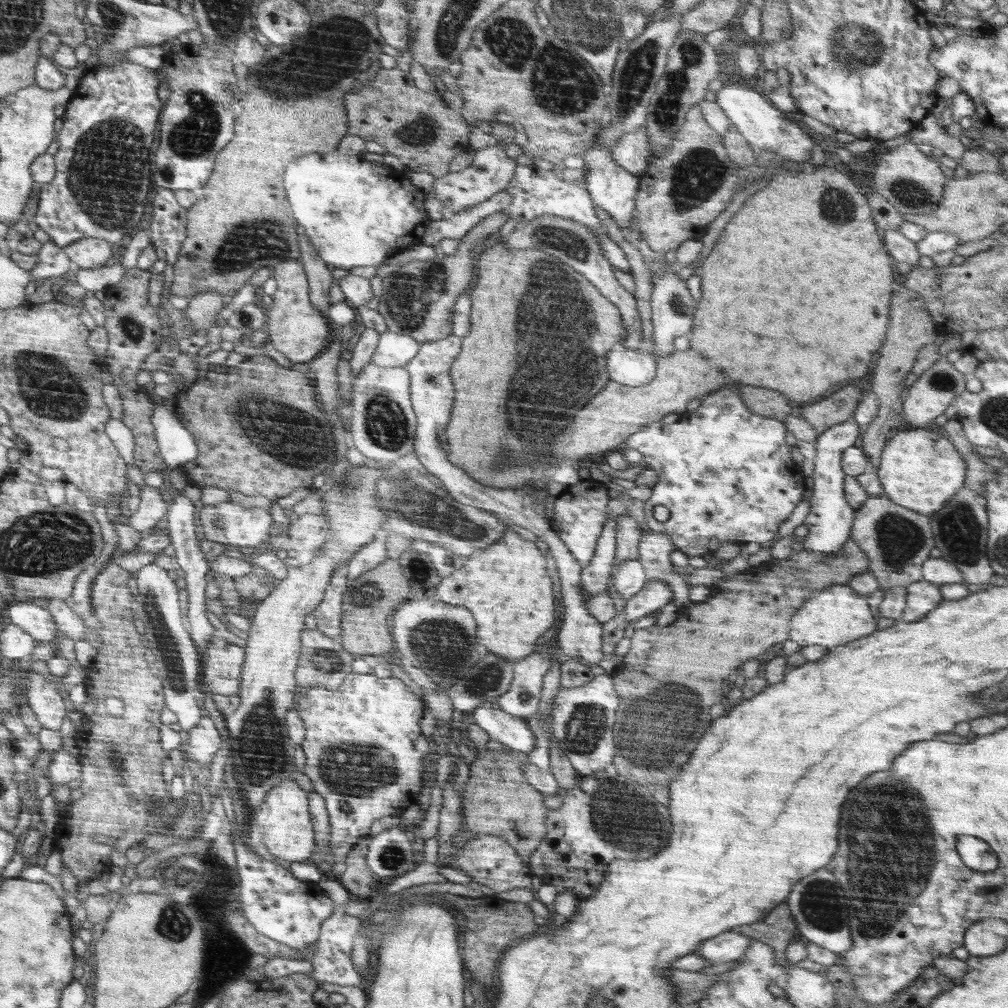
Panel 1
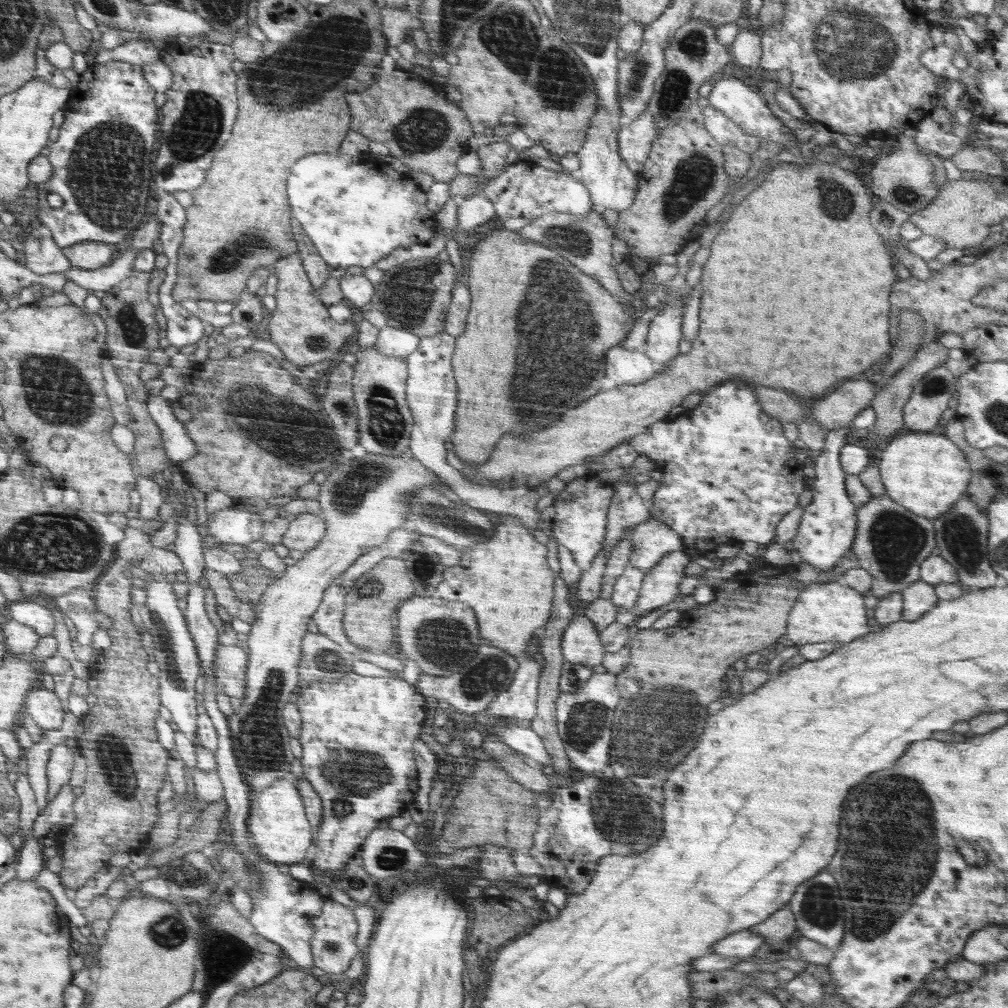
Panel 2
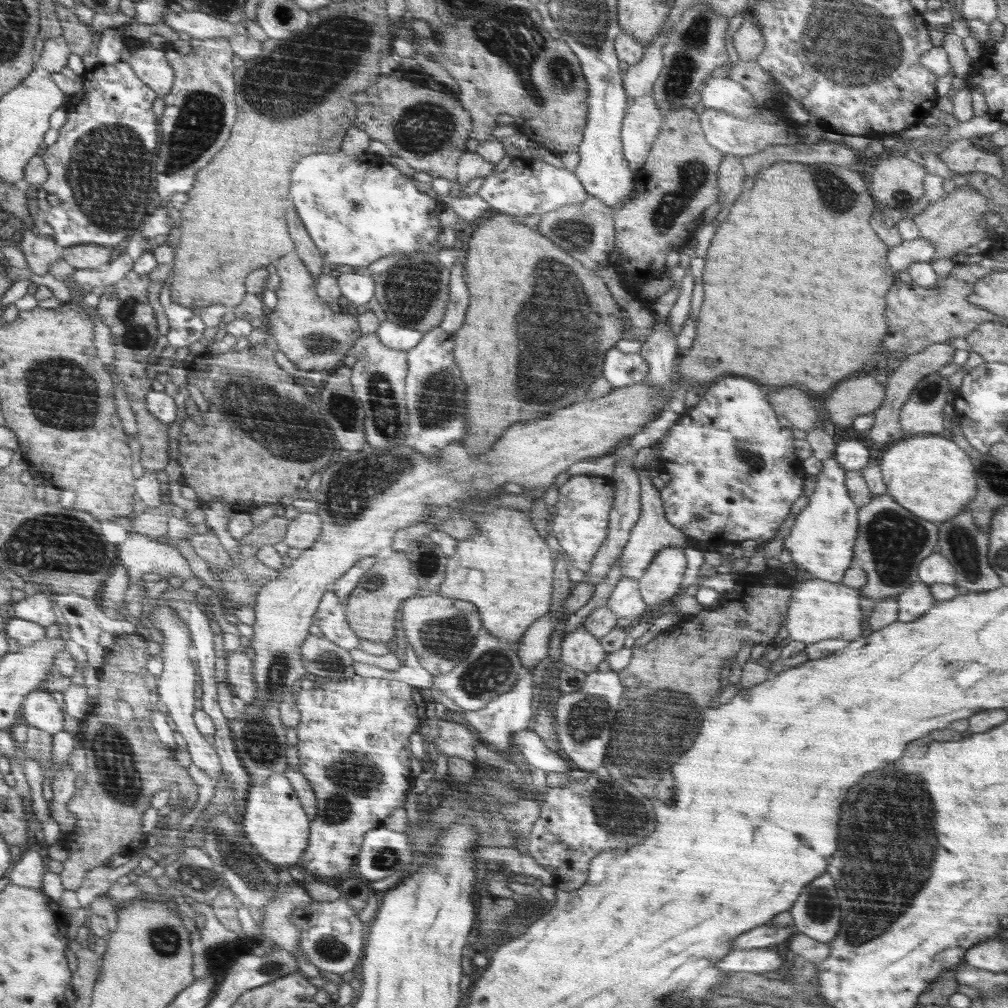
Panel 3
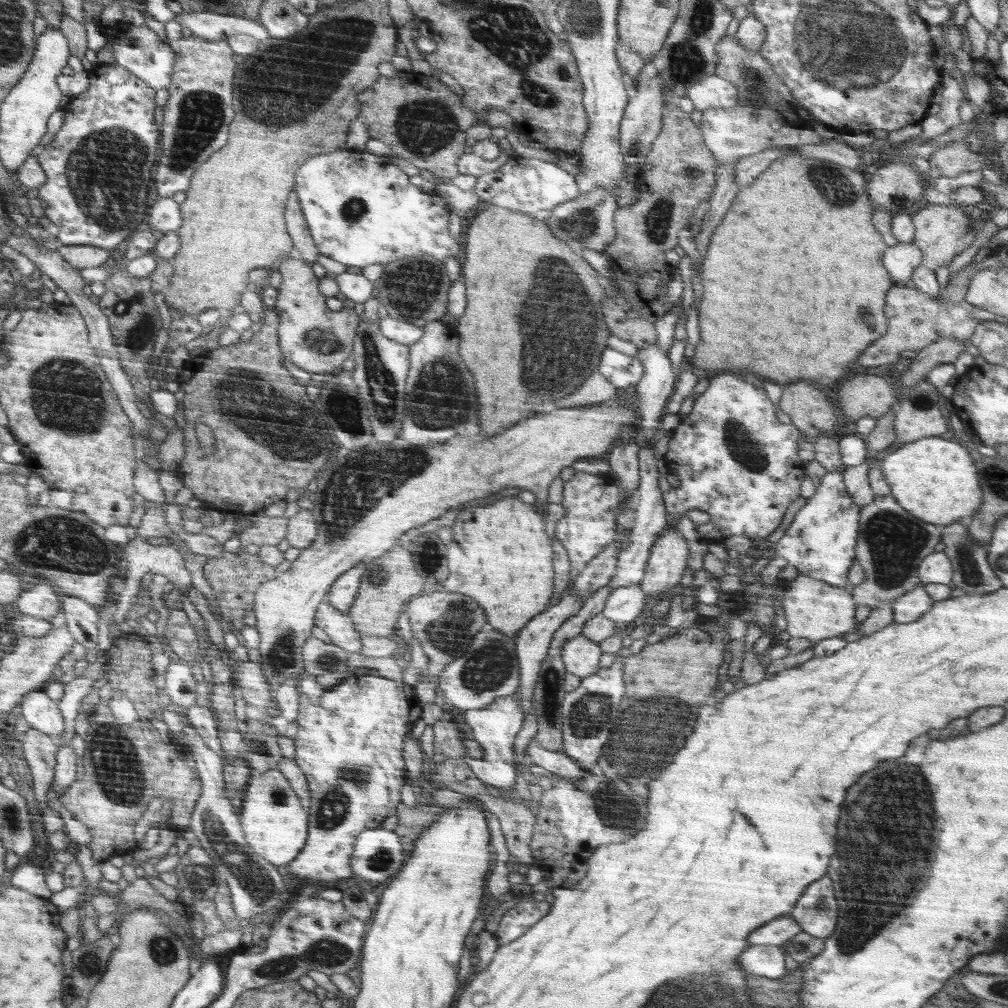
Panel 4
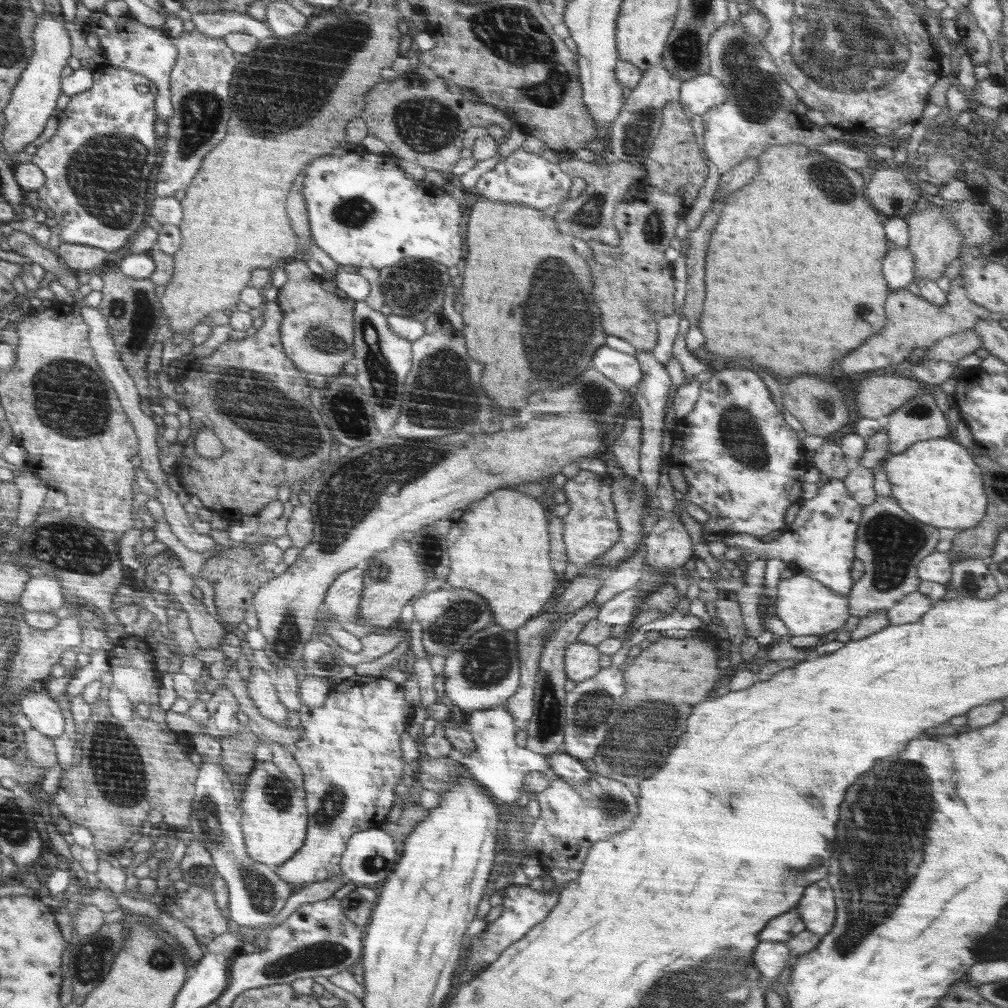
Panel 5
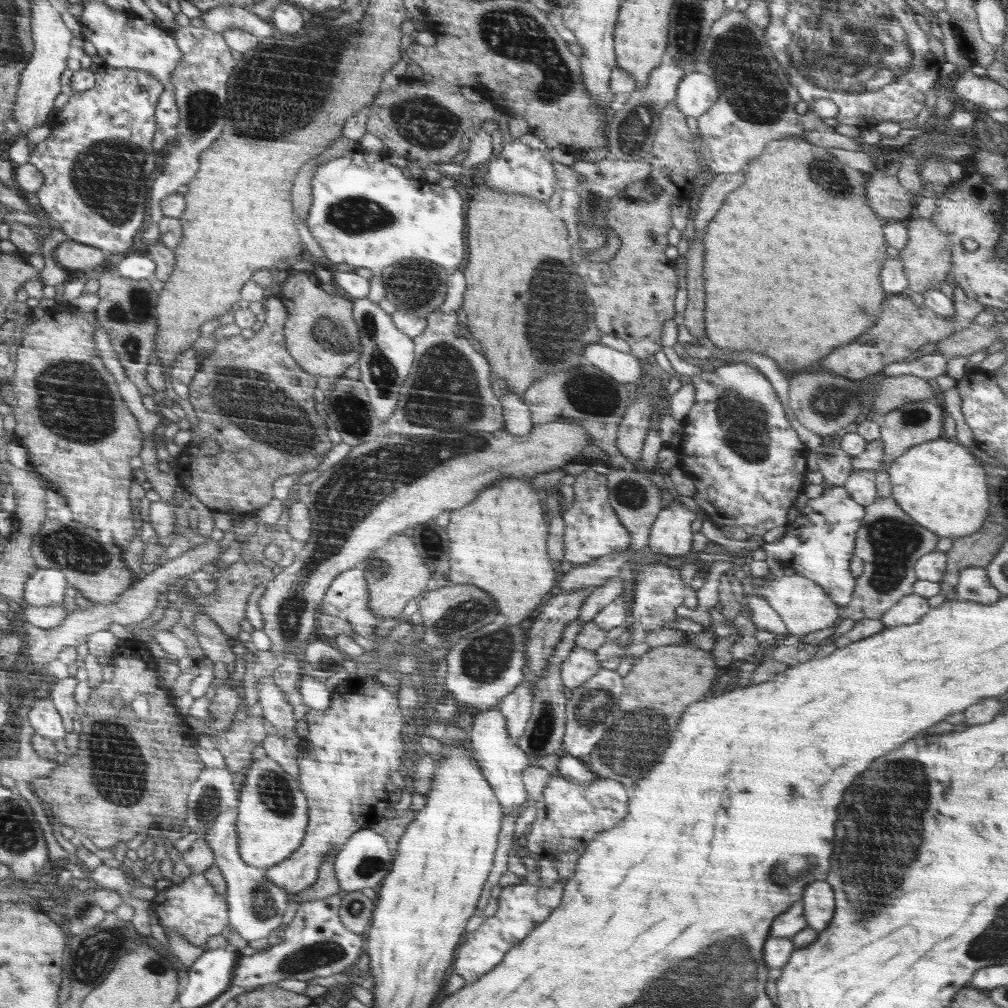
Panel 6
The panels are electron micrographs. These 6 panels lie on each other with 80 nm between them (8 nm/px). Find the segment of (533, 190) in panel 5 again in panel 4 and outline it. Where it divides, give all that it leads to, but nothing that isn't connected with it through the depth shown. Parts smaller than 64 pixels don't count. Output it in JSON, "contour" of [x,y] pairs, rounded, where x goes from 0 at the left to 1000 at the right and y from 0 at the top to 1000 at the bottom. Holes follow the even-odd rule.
{"contour":[[[507,155],[487,173],[473,176],[469,190],[477,200],[490,202],[508,209],[530,213],[534,209],[548,209],[552,204],[571,197],[575,193],[570,175],[549,161],[532,157]]]}

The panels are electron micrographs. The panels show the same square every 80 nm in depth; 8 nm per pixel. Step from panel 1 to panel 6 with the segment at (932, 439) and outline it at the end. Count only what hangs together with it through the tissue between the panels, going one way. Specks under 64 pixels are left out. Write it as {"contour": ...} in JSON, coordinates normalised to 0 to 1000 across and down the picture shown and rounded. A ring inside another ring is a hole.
{"contour":[[[935,433],[917,440],[903,443],[896,451],[885,457],[879,467],[884,478],[884,493],[891,502],[913,522],[928,528],[933,534],[958,532],[968,528],[980,512],[982,502],[978,467],[972,455],[962,449],[961,444],[951,438],[942,438]]]}

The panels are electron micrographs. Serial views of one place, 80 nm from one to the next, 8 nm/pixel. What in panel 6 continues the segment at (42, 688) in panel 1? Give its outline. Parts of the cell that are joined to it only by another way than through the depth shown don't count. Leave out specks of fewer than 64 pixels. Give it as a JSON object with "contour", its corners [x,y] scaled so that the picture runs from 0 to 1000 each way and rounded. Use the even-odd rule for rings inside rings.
{"contour":[[[40,688],[39,693],[30,698],[28,714],[35,727],[42,732],[54,736],[65,730],[65,723],[62,720],[62,712],[54,702],[52,692],[44,688]]]}

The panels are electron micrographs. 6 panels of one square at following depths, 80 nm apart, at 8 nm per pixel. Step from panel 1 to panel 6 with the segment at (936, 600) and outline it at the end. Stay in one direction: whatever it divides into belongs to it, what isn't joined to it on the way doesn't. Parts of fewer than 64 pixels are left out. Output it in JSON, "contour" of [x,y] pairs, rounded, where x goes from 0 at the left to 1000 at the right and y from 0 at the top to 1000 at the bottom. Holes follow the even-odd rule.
{"contour":[[[905,588],[893,594],[873,614],[878,623],[887,623],[911,617],[923,604],[920,593]]]}

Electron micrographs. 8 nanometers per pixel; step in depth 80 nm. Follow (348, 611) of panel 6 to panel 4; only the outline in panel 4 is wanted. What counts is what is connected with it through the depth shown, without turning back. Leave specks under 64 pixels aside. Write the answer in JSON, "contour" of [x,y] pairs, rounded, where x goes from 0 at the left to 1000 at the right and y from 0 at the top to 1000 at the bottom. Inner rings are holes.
{"contour":[[[364,558],[357,559],[333,574],[333,577],[328,581],[328,586],[325,587],[325,597],[329,602],[344,610],[345,605],[349,603],[349,599],[351,599],[356,589],[359,569],[363,569],[363,565]]]}

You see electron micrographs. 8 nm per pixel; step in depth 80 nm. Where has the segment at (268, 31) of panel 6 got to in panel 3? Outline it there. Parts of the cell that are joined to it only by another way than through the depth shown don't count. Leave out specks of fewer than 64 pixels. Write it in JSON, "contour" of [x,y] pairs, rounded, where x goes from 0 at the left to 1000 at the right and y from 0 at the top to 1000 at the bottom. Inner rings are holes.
{"contour":[[[168,9],[162,16],[162,23],[175,32],[185,32],[189,37],[197,39],[211,39],[230,37],[232,35],[247,35],[258,42],[265,39],[265,34],[254,20],[241,19],[239,22],[216,20],[207,14],[198,11],[173,12]]]}

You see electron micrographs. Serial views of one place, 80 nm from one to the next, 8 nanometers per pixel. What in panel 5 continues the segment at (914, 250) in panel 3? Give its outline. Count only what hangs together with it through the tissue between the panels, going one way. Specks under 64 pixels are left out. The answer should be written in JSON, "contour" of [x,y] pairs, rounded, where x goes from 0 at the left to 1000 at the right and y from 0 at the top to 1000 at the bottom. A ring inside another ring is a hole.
{"contour":[[[890,245],[883,248],[876,258],[876,273],[881,279],[883,289],[900,286],[903,280],[908,278],[907,252],[903,252],[903,248],[897,245]]]}

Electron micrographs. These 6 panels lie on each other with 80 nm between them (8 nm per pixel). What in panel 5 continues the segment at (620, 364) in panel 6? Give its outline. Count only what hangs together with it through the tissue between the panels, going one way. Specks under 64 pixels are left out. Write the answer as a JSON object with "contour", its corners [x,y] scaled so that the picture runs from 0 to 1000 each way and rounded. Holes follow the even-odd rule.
{"contour":[[[596,343],[592,347],[585,363],[619,386],[632,382],[638,372],[635,360],[629,352],[603,343]]]}

